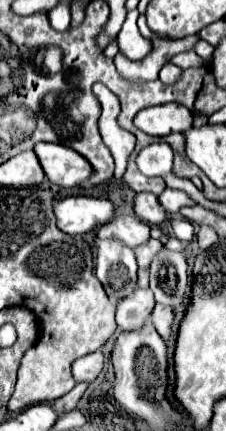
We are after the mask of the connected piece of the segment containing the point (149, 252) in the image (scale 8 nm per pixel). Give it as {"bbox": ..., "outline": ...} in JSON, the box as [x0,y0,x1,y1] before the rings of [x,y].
{"bbox":[134,238,160,288],"outline":[[[150,238],[146,244],[140,244],[134,248],[136,258],[138,258],[138,286],[140,288],[148,288],[148,266],[150,260],[156,256],[156,250],[160,250],[160,242]]]}

